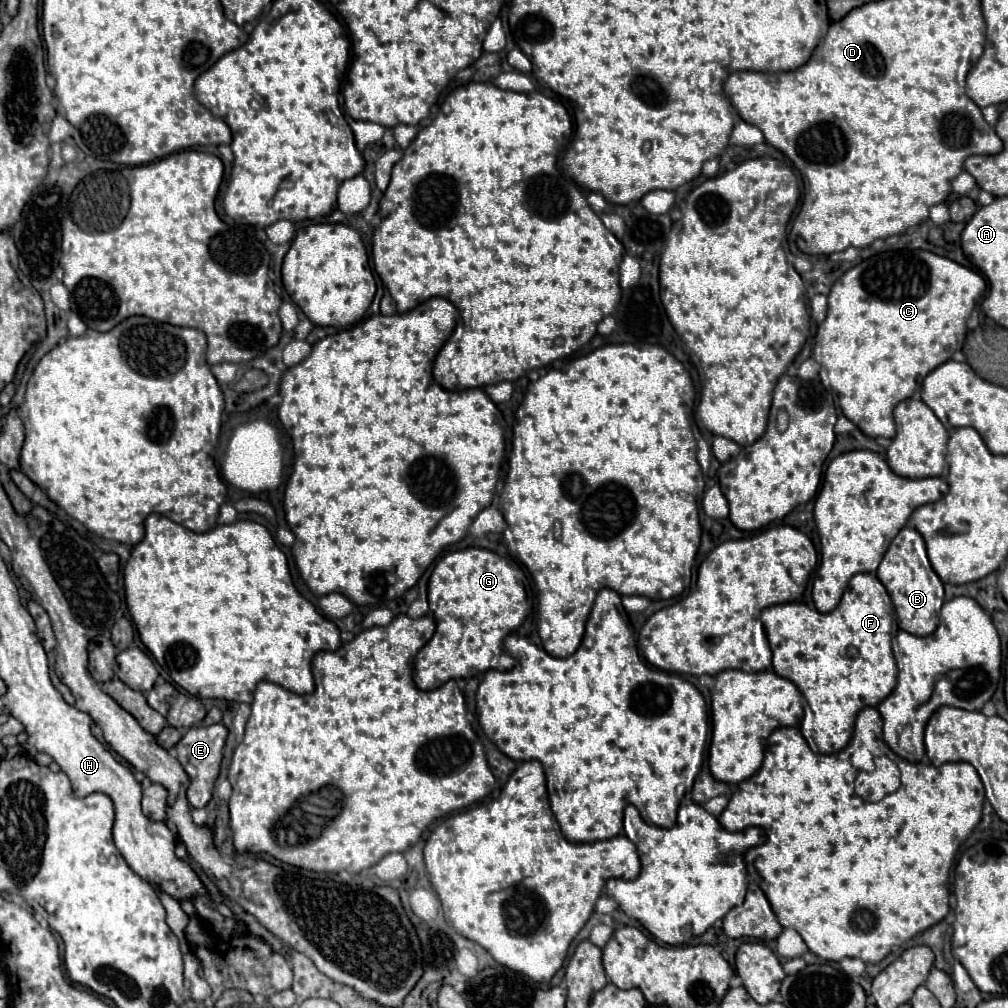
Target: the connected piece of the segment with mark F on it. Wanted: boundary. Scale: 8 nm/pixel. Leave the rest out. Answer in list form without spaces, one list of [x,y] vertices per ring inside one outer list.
[[[876,573],[854,575],[838,607],[830,613],[820,613],[804,603],[772,605],[762,611],[760,621],[764,623],[764,631],[774,653],[774,671],[796,683],[796,687],[802,691],[805,703],[800,731],[802,735],[803,731],[811,731],[819,753],[842,751],[852,737],[858,711],[864,707],[878,707],[896,687],[898,669],[892,655],[894,611],[890,595],[878,581]]]

